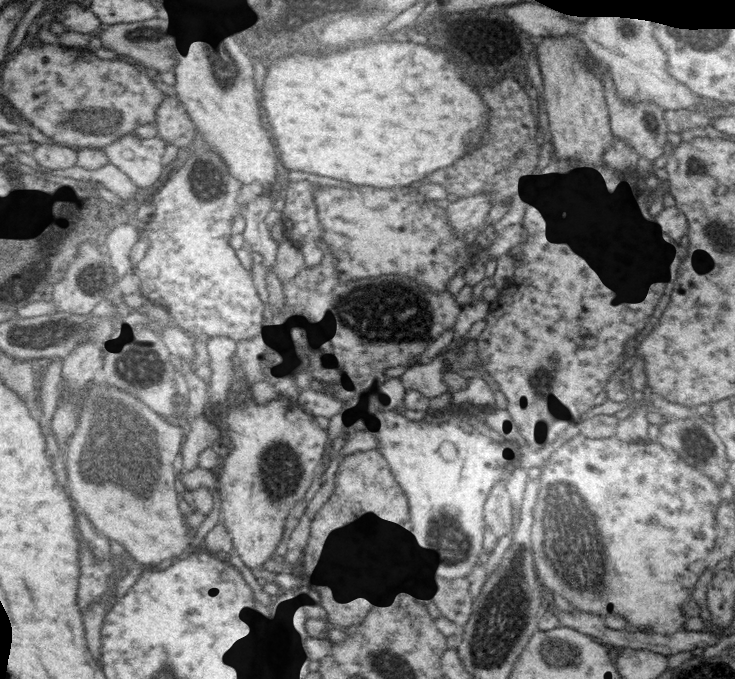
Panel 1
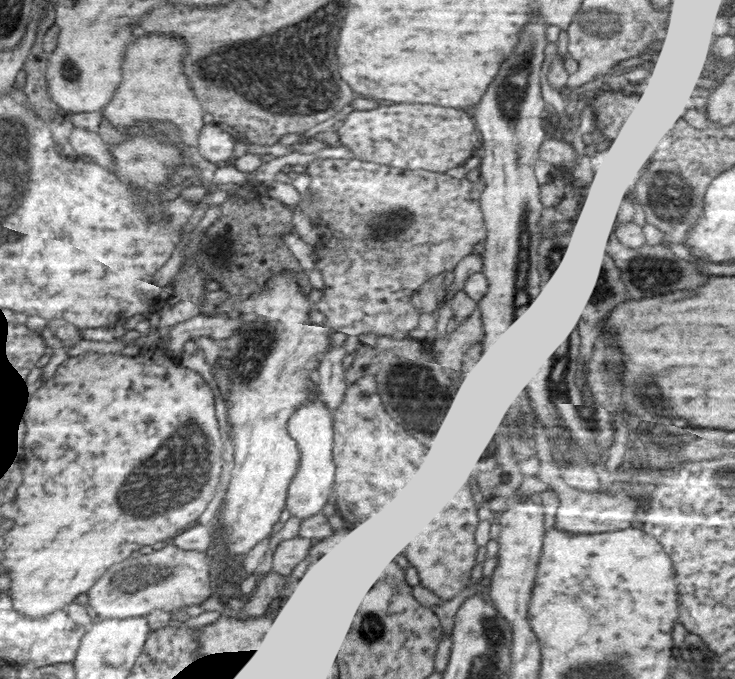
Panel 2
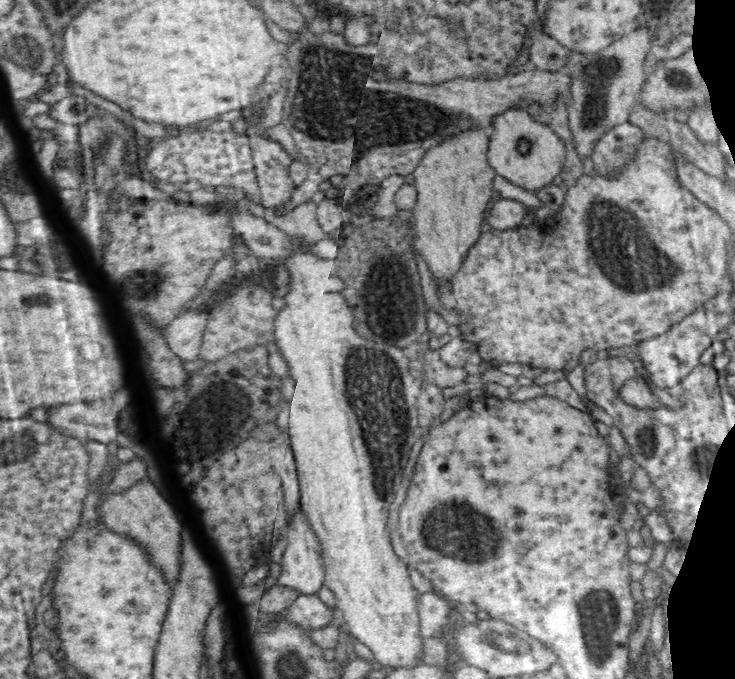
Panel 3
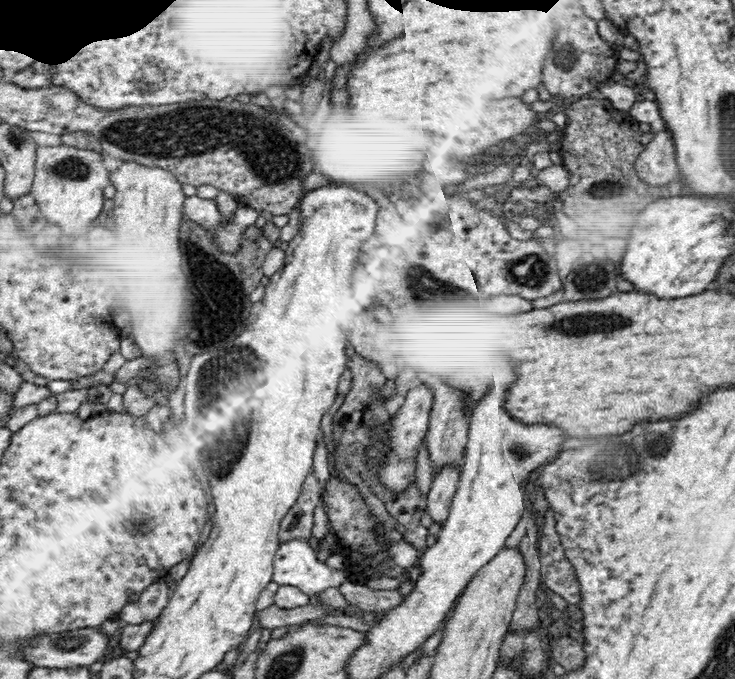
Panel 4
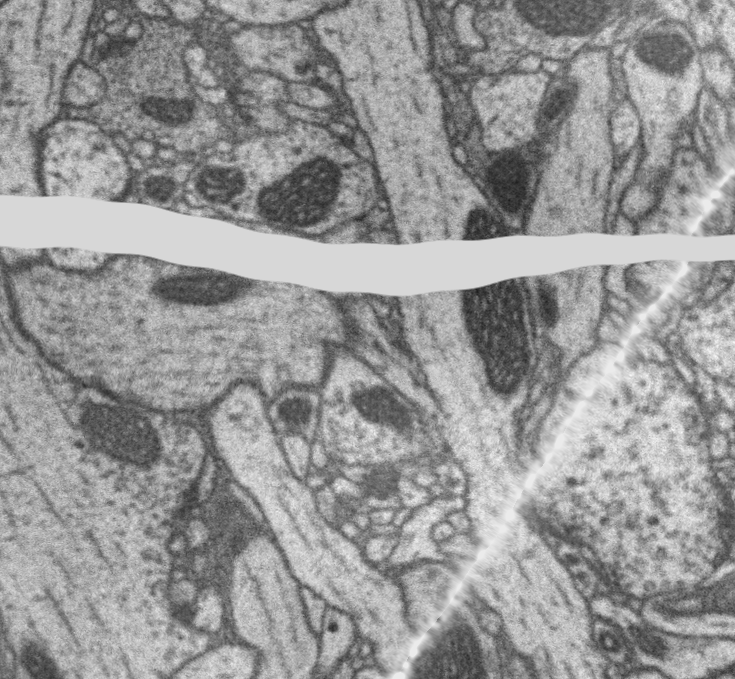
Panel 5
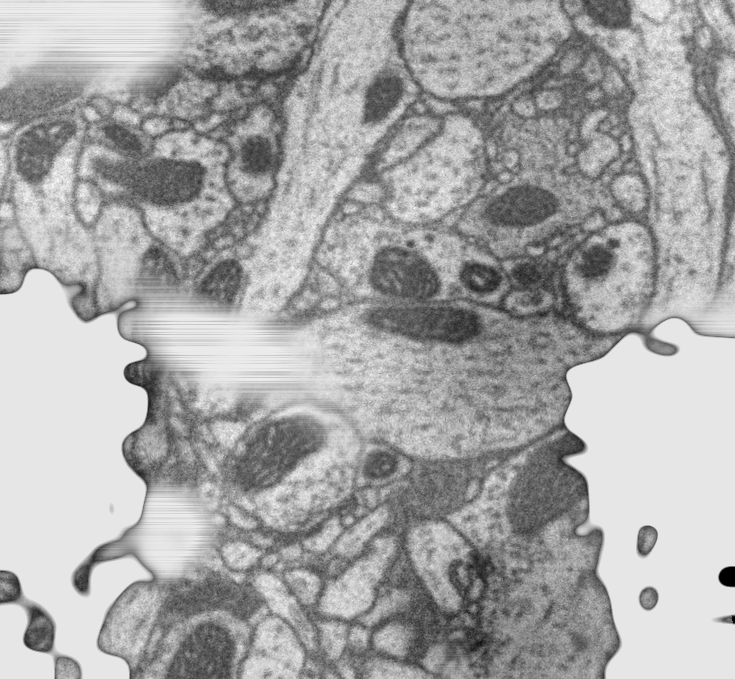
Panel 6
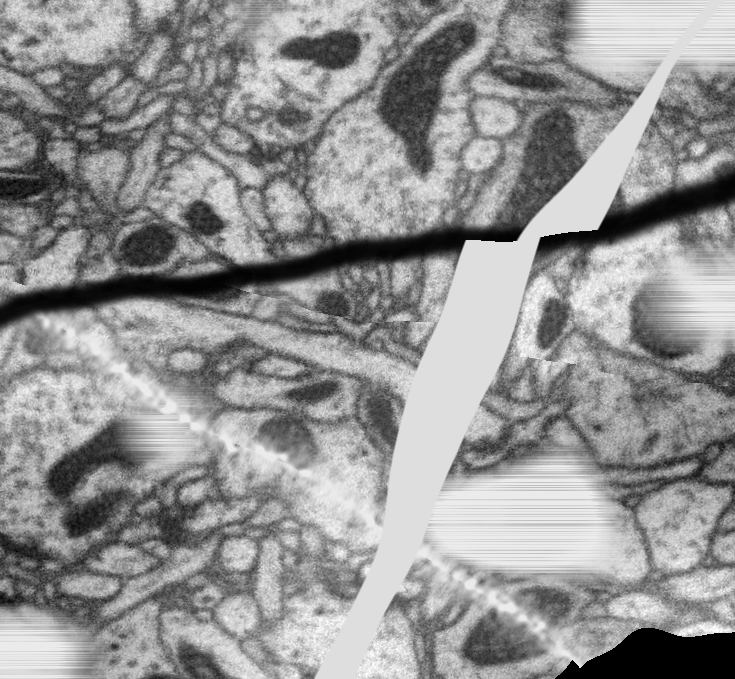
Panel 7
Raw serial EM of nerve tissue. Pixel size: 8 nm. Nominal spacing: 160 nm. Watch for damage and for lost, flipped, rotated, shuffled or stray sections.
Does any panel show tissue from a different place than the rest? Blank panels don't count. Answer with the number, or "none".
7

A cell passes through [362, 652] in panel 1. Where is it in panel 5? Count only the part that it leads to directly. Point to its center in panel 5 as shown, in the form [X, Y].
[448, 665]

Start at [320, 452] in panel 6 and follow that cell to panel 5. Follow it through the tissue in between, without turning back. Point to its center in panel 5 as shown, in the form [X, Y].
[364, 420]

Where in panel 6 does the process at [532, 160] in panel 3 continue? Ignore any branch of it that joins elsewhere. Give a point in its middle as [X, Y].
[43, 153]

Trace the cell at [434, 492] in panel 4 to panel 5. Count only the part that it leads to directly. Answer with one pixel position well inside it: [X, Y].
[297, 451]

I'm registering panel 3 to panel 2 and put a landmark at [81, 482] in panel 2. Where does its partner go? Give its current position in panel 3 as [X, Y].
[550, 532]

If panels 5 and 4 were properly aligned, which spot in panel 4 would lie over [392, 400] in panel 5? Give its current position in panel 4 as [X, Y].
[343, 454]

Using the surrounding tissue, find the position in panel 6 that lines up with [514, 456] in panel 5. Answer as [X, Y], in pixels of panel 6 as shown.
[170, 467]

